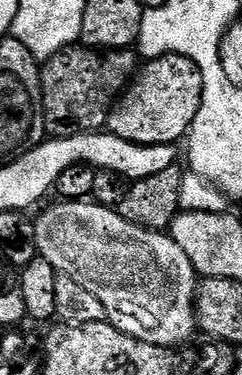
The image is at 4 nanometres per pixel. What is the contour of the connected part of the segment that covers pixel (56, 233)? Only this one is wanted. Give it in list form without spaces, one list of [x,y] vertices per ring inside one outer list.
[[[96,202],[56,203],[35,220],[39,255],[47,258],[58,274],[75,278],[79,286],[95,294],[95,298],[103,302],[105,320],[123,334],[131,334],[131,338],[139,338],[144,344],[157,344],[170,350],[188,345],[194,339],[193,331],[196,333],[199,328],[195,307],[199,273],[191,266],[187,254],[183,254],[173,241],[172,235],[133,225],[124,220],[117,210]]]

